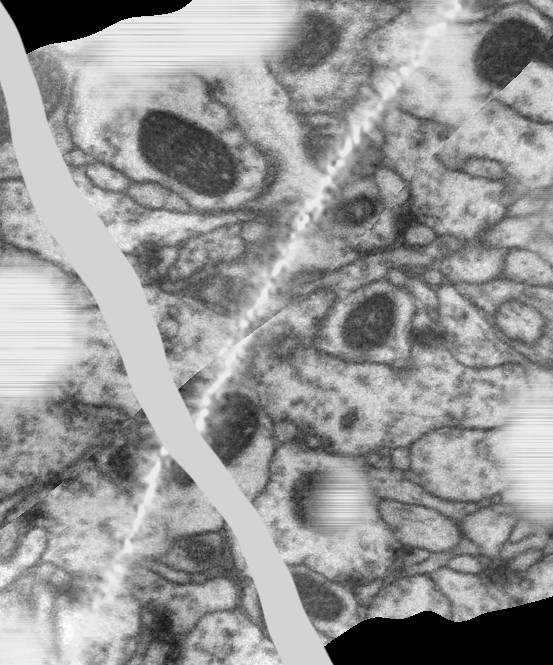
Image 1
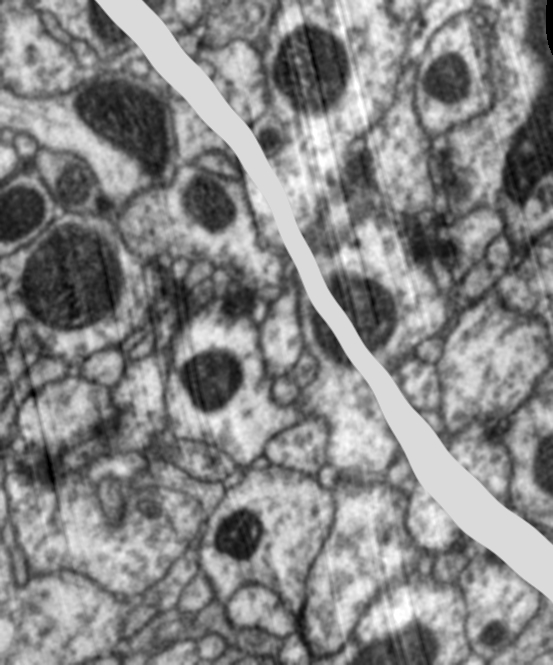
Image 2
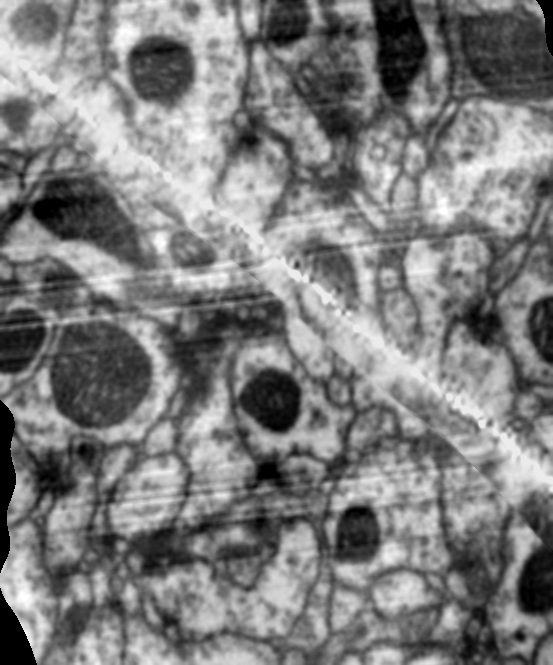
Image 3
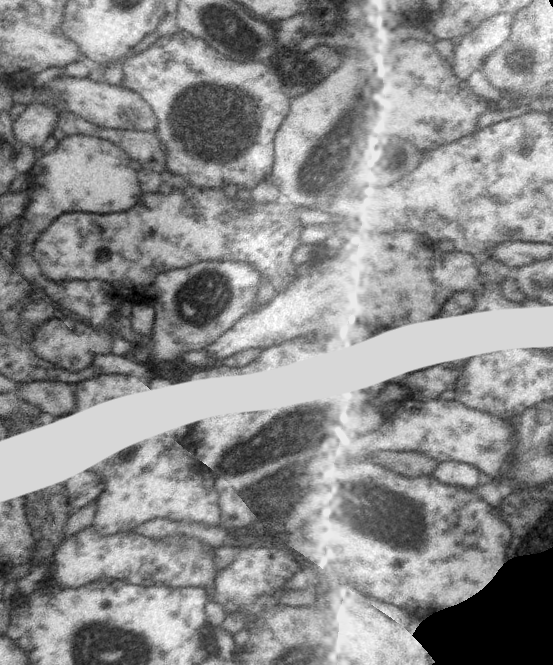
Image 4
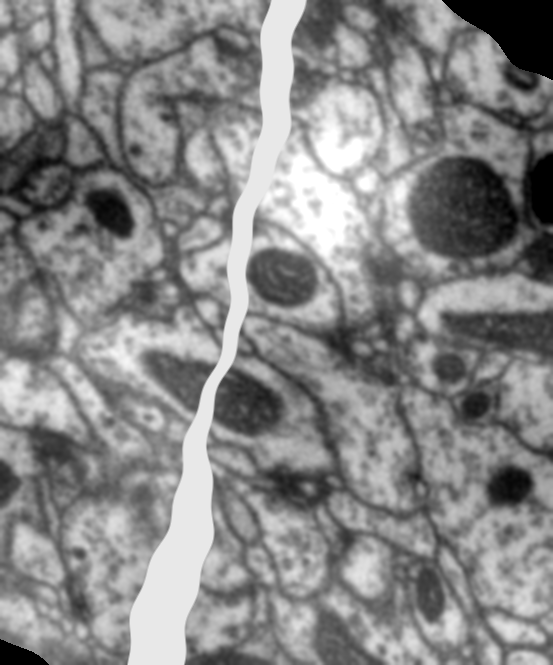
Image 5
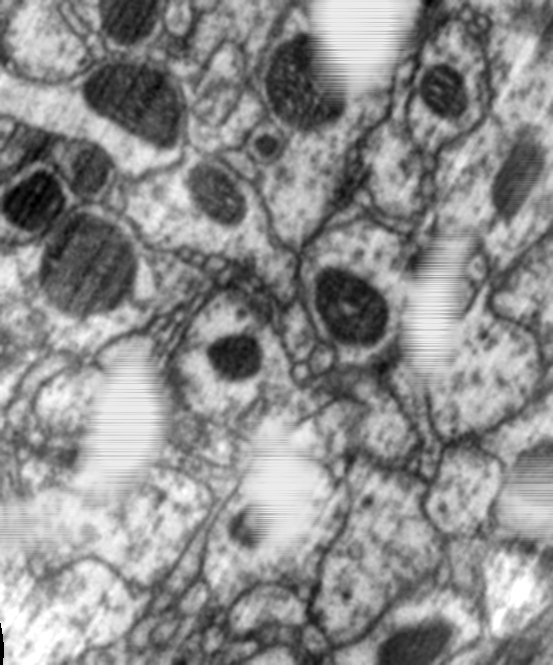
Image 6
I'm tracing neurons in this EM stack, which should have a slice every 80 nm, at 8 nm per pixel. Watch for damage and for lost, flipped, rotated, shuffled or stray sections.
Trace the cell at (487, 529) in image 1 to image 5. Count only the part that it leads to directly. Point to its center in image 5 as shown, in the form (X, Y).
(355, 52)

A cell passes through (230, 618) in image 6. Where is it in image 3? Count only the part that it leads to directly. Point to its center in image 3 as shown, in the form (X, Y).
(396, 595)

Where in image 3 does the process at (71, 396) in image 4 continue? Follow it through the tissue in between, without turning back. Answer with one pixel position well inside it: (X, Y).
(346, 604)

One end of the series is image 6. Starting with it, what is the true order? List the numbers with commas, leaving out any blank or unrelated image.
6, 2, 3, 5, 4, 1

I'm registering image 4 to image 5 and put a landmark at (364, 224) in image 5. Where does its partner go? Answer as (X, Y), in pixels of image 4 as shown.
(192, 206)

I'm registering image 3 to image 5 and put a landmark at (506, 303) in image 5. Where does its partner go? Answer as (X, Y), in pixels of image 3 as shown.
(112, 271)

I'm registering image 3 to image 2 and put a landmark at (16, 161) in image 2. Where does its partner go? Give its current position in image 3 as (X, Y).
(0, 290)

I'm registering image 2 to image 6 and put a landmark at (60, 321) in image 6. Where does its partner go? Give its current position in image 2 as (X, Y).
(45, 333)

